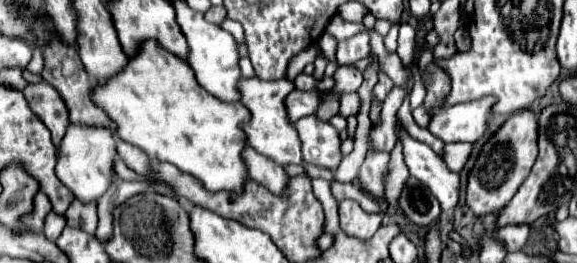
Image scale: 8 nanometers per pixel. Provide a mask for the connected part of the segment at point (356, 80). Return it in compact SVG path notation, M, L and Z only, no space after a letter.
M340 66L334 74L334 92L338 94L348 94L348 92L356 92L362 84L362 74L354 68L348 66Z

